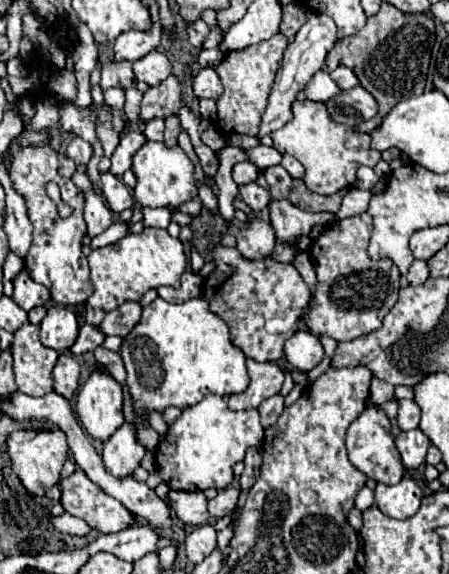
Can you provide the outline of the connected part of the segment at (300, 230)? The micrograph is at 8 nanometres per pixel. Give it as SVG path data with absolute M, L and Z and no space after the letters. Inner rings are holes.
M270 200L268 210L270 210L270 222L276 232L276 240L286 240L286 244L294 244L298 236L308 236L316 224L326 226L336 220L336 214L332 212L310 214L290 204L288 200Z

